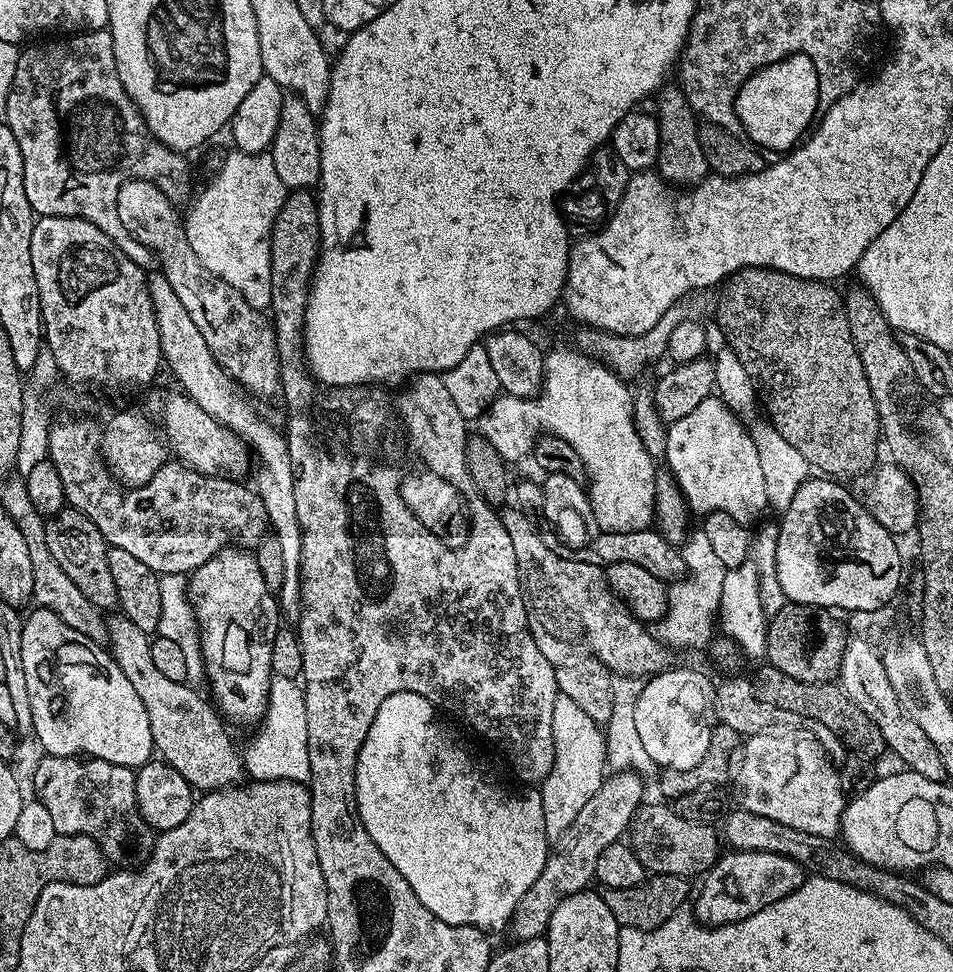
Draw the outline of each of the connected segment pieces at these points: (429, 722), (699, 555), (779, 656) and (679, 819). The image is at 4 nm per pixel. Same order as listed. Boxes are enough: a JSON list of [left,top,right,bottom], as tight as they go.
[[356,692,550,934],[654,528,727,650],[764,602,846,684],[630,803,722,878]]

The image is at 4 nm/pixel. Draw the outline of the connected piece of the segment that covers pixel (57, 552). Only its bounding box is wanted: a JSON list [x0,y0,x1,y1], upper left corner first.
[45,506,118,610]

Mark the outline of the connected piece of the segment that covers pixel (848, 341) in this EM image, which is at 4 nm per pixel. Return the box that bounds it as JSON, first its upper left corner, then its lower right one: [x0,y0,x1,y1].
[716,268,882,478]

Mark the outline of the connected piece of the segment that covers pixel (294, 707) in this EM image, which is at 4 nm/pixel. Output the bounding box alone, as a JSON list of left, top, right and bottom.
[242,676,311,781]

